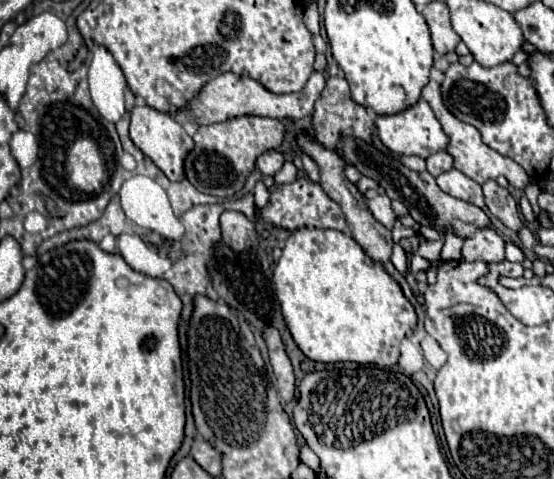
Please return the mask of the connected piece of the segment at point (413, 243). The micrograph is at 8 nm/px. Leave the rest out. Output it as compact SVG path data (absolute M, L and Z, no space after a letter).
M416 232L416 234L408 236L408 238L402 238L402 240L400 240L400 246L404 248L406 254L414 254L422 242L426 242L426 238L424 238L420 232Z

